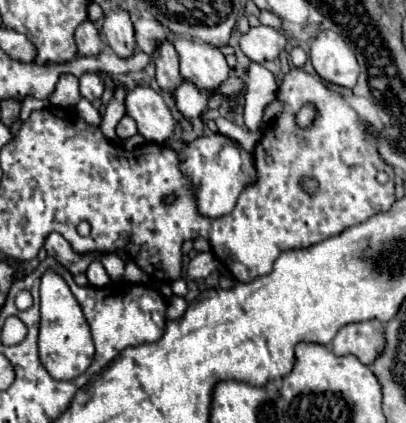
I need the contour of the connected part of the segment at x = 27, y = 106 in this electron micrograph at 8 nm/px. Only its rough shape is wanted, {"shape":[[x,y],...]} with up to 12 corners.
{"shape":[[26,96],[20,118],[28,120],[36,108],[48,108],[50,100],[36,100]]}

